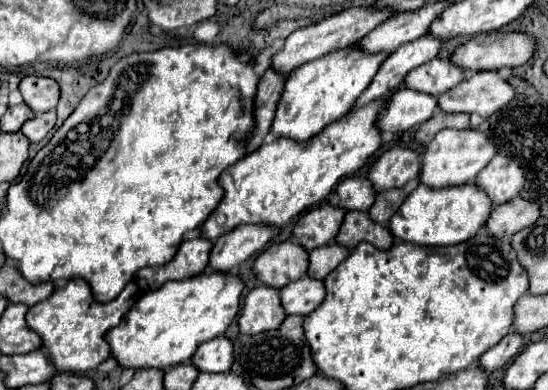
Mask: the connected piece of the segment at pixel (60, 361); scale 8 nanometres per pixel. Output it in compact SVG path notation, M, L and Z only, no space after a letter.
M74 278L68 280L64 286L56 288L50 298L32 306L26 314L26 324L34 328L34 332L42 338L42 350L48 354L48 360L58 372L86 372L96 368L110 356L104 334L110 328L118 326L122 316L136 302L136 290L136 284L130 282L118 298L106 304L98 304L96 300L92 300L90 286L82 278Z

